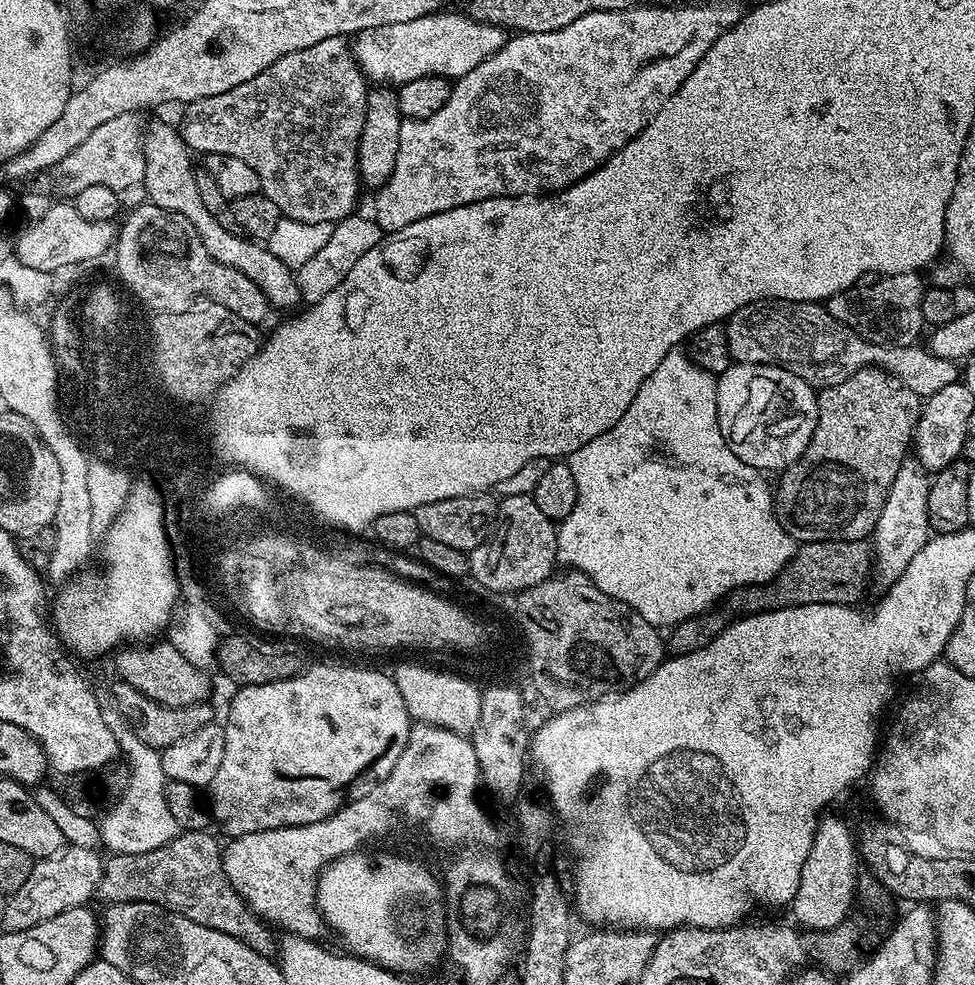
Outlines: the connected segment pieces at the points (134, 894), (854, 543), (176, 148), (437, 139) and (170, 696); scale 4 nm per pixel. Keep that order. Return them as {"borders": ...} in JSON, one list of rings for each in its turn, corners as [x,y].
{"borders":[[[[183,831],[166,846],[159,847],[157,850],[146,851],[144,854],[113,855],[112,861],[109,859],[105,865],[100,884],[96,888],[96,896],[104,899],[105,905],[138,901],[162,905],[169,912],[180,913],[200,926],[208,926],[212,930],[219,930],[230,937],[246,942],[252,950],[262,954],[263,957],[275,959],[279,953],[277,937],[275,935],[272,937],[269,925],[248,907],[225,878],[223,849],[221,843],[212,835],[213,833],[209,831]]],[[[818,540],[801,543],[792,560],[776,576],[771,584],[756,586],[738,595],[727,597],[726,603],[732,612],[751,614],[769,608],[784,608],[790,605],[847,604],[859,603],[867,580],[872,574],[872,551],[864,540]]],[[[148,124],[144,134],[144,157],[146,158],[146,170],[144,171],[144,182],[142,192],[145,192],[147,203],[154,206],[162,206],[162,210],[170,210],[174,214],[182,214],[194,230],[202,238],[202,246],[218,262],[222,262],[227,268],[238,270],[250,278],[262,290],[262,294],[268,300],[273,309],[292,308],[301,303],[299,294],[299,282],[297,273],[287,268],[263,243],[241,238],[232,228],[224,228],[202,206],[202,197],[198,194],[198,182],[196,181],[197,169],[192,168],[193,153],[188,143],[175,127],[168,124]]],[[[712,2],[710,4],[684,4],[681,8],[655,8],[649,6],[647,8],[627,8],[626,10],[610,10],[609,12],[591,12],[582,18],[578,18],[574,22],[570,22],[570,26],[562,26],[562,30],[550,30],[549,32],[521,32],[513,35],[504,43],[502,50],[498,50],[498,54],[494,54],[490,58],[486,58],[486,62],[482,62],[482,66],[474,66],[474,70],[470,70],[470,74],[459,77],[452,85],[452,93],[446,102],[446,106],[442,106],[442,110],[438,110],[438,114],[430,114],[430,118],[425,120],[405,120],[401,119],[400,133],[398,134],[398,162],[394,162],[394,170],[390,174],[388,181],[382,185],[375,193],[376,196],[376,212],[374,219],[378,227],[384,234],[400,232],[406,226],[410,226],[410,222],[418,222],[422,218],[430,218],[434,214],[442,214],[442,210],[454,210],[458,206],[466,206],[473,204],[479,200],[489,200],[490,198],[502,198],[503,196],[546,196],[554,192],[560,192],[564,188],[569,188],[572,184],[577,184],[582,178],[586,178],[598,166],[602,166],[607,160],[618,151],[622,146],[626,146],[626,142],[630,142],[643,128],[650,122],[650,118],[660,109],[670,97],[678,90],[678,86],[682,86],[682,82],[686,82],[688,75],[694,70],[696,63],[706,54],[706,50],[710,50],[712,45],[719,36],[734,27],[742,15],[742,8],[732,2]]],[[[152,642],[147,646],[121,647],[114,656],[116,676],[162,707],[180,708],[205,703],[212,692],[212,684],[208,681],[209,673],[191,665],[171,643],[156,643],[160,642]]]]}

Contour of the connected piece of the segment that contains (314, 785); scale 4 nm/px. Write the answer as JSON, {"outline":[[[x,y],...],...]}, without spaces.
{"outline":[[[316,664],[305,667],[299,676],[283,680],[282,682],[270,682],[262,686],[240,686],[235,689],[236,697],[228,708],[228,725],[223,725],[224,749],[222,750],[222,762],[218,765],[218,774],[208,784],[206,799],[212,809],[213,821],[229,837],[242,834],[254,834],[262,830],[274,830],[275,828],[293,828],[294,826],[306,826],[314,822],[328,820],[340,811],[344,800],[344,787],[351,780],[356,780],[372,763],[375,762],[384,774],[392,771],[400,764],[400,756],[404,753],[404,747],[408,745],[408,735],[412,732],[414,723],[408,714],[406,702],[402,702],[402,694],[398,694],[398,686],[391,675],[384,672],[375,672],[372,668],[347,668],[344,664]]]}

